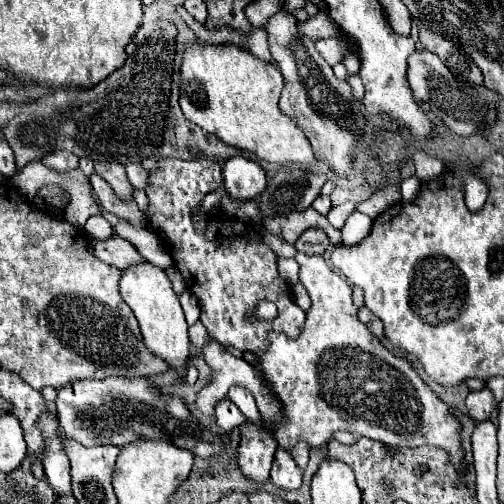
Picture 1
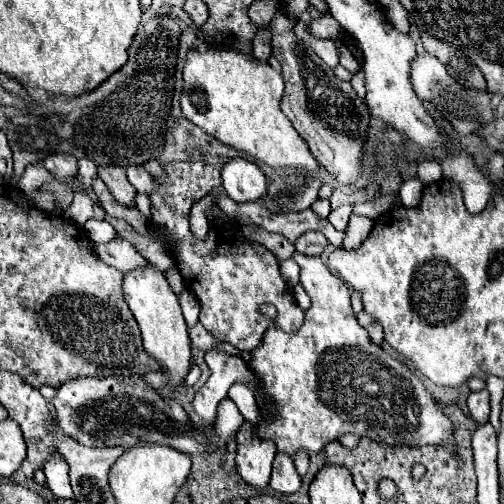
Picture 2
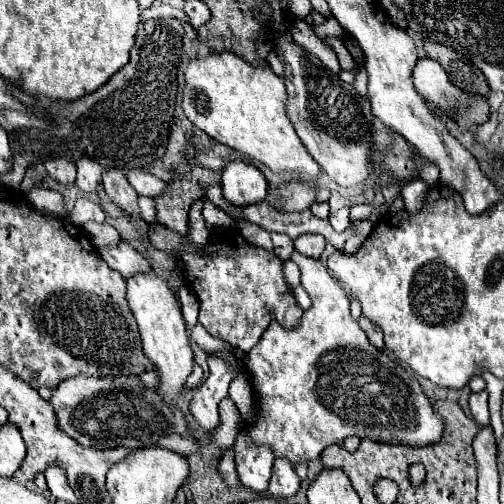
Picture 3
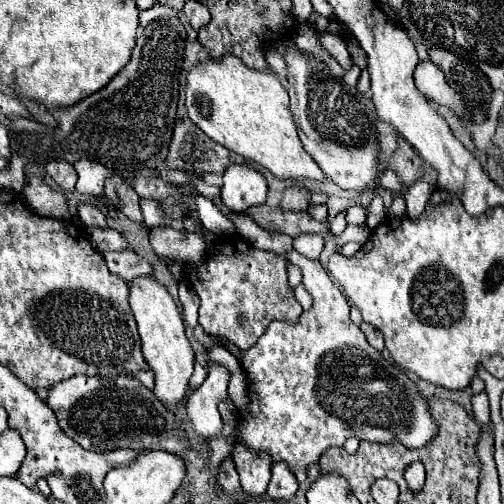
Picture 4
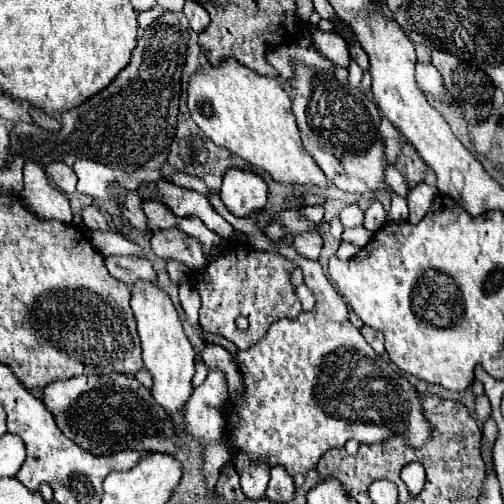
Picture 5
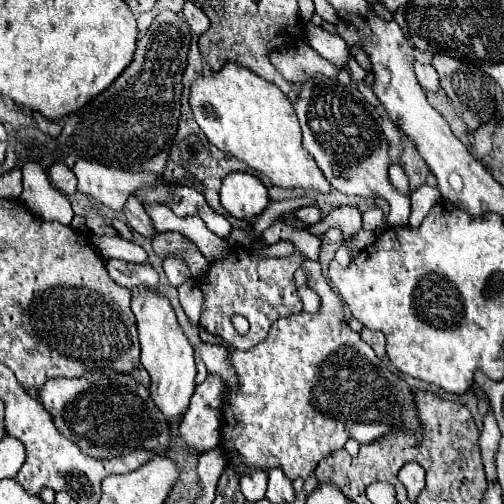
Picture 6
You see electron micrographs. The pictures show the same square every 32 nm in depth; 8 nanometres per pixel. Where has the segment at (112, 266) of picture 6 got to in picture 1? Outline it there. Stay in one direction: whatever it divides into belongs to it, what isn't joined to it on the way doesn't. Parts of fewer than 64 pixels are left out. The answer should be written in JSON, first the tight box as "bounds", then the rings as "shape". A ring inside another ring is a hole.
{"bounds":[90,236,144,272],"shape":[[[112,236],[110,240],[104,240],[104,242],[90,240],[90,246],[92,246],[92,254],[96,258],[100,258],[102,262],[106,262],[110,266],[116,266],[122,272],[130,266],[144,262],[144,258],[138,254],[138,250],[120,236]]]}

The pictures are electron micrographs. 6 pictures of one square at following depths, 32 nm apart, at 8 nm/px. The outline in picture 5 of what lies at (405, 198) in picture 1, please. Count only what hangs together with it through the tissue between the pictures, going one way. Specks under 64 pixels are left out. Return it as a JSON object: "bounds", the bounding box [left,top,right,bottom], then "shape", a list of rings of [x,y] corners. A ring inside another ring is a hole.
{"bounds":[408,182,440,224],"shape":[[[420,182],[416,188],[410,190],[408,206],[410,206],[412,224],[418,224],[426,216],[426,212],[430,210],[430,206],[432,206],[436,196],[440,196],[438,188],[436,186],[428,186],[426,182]]]}

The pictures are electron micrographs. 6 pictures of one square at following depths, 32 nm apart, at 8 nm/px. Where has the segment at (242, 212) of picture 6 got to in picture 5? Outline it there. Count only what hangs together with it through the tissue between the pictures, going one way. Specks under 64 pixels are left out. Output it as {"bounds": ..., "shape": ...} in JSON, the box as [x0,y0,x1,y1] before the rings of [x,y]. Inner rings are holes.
{"bounds":[220,170,268,218],"shape":[[[228,170],[220,188],[220,198],[224,206],[238,218],[252,216],[264,210],[268,202],[268,190],[264,180],[248,170]]]}

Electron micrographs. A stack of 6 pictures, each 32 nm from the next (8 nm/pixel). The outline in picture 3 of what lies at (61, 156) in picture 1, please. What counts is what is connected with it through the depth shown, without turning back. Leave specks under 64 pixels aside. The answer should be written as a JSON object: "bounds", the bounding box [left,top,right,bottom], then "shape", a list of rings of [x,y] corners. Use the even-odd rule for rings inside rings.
{"bounds":[44,158,77,186],"shape":[[[52,158],[48,162],[44,162],[46,172],[62,186],[74,186],[76,182],[77,169],[72,160],[68,158]]]}

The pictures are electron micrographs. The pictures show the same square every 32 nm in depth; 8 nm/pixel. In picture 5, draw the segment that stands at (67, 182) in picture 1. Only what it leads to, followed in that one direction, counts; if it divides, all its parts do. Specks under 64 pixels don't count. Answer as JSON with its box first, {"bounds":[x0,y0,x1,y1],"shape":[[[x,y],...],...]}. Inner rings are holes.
{"bounds":[82,206,110,232],"shape":[[[88,206],[88,208],[82,212],[82,218],[84,218],[84,226],[90,228],[90,230],[100,230],[100,232],[108,232],[108,230],[110,230],[106,218],[98,212],[96,206]]]}

